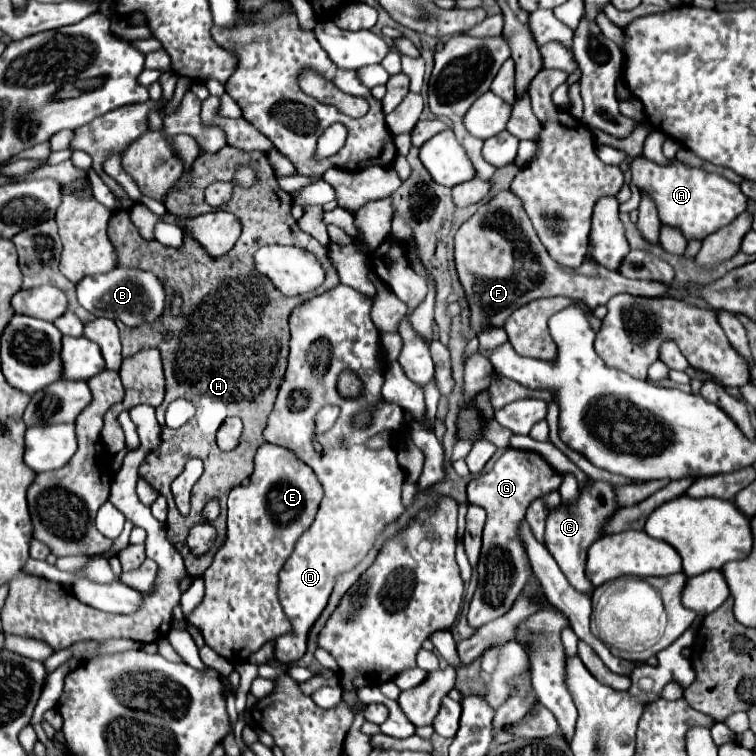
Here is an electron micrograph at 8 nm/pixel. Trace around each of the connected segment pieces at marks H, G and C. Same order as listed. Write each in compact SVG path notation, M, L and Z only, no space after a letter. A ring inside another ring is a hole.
M227 145L217 153L201 153L193 163L191 173L183 175L177 189L169 193L169 201L165 203L167 211L179 217L195 217L201 213L215 211L215 207L205 203L203 191L213 181L231 181L239 165L249 165L251 169L255 169L257 181L253 187L233 187L231 201L221 205L221 209L233 209L233 215L237 215L243 223L243 235L239 243L223 257L209 257L189 235L185 235L183 249L171 249L157 241L145 241L139 235L137 227L133 227L133 223L129 221L127 211L117 211L109 221L109 239L115 247L117 265L153 271L157 273L161 283L165 283L165 289L169 289L171 293L179 291L183 295L183 311L177 319L169 317L169 313L163 311L161 319L155 319L155 323L141 323L141 327L125 327L125 323L117 321L117 327L121 331L123 351L139 351L143 347L157 347L161 351L167 391L163 403L157 407L157 419L163 425L161 447L157 447L143 459L139 467L139 477L145 479L155 491L167 497L167 539L185 559L185 567L191 577L199 577L211 565L215 551L223 543L227 511L225 503L229 491L241 485L245 477L253 473L253 455L257 447L263 443L261 433L265 429L267 415L273 409L279 385L287 369L287 319L293 307L303 301L299 297L283 297L281 291L267 283L265 277L255 273L253 255L257 251L257 245L301 245L303 249L313 251L317 259L321 259L323 263L329 263L327 249L297 227L297 221L291 215L293 199L287 191L283 191L277 185L267 155L261 151L243 153ZM165 331L173 331L171 341L163 341ZM135 335L141 337L141 347L137 349ZM175 399L191 401L195 407L195 415L181 428L169 429L165 425L165 411L167 405ZM229 415L241 417L245 427L239 445L233 451L225 453L217 447L215 433ZM189 457L203 459L205 471L193 485L191 513L187 519L181 519L171 497L171 483L185 469ZM211 499L217 499L221 505L219 519L213 521L213 527L219 529L217 541L209 553L195 557L187 547L187 535L193 525L205 521L201 517L201 511Z
M507 449L489 473L481 473L473 477L467 485L467 501L479 505L487 511L487 523L483 531L483 549L479 559L479 585L473 595L467 621L471 627L479 629L485 623L505 615L509 607L517 601L527 577L531 575L529 561L525 557L523 545L517 537L517 525L525 517L529 503L545 493L559 489L561 475L555 469L549 469L547 461L533 451Z
M589 479L587 487L579 489L579 497L571 505L559 505L555 511L549 511L547 515L547 527L545 527L545 547L549 553L555 557L559 563L561 571L565 573L567 581L583 593L591 593L593 585L585 577L585 559L587 559L587 549L591 543L595 543L605 529L605 523L609 523L611 515L619 511L617 503L617 487L609 481L595 481Z

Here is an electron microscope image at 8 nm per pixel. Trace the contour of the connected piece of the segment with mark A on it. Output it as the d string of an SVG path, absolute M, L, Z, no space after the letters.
M637 157L631 163L631 171L633 183L655 199L661 223L679 227L687 239L703 241L707 235L733 221L747 207L747 197L741 193L739 185L729 183L721 175L705 173L703 169L693 169L679 161L657 165L645 157Z

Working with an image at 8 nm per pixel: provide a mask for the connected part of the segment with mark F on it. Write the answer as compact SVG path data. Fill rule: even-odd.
M511 189L499 191L487 203L479 205L477 213L471 215L455 233L455 267L465 291L469 305L469 321L475 331L487 327L503 327L507 317L521 305L541 299L563 295L569 299L583 299L589 309L607 305L607 301L617 293L633 293L645 297L663 297L671 283L653 281L633 281L607 267L583 263L577 269L561 267L555 263L543 243L537 239L521 201Z

